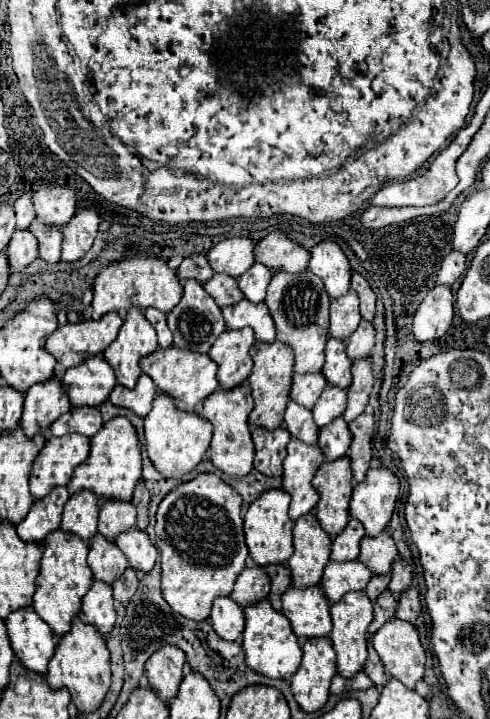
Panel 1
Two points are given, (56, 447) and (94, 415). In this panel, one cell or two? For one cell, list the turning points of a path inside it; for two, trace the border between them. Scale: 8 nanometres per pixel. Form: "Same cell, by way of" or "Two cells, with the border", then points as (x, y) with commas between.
Two cells, with the border (51, 435), (60, 437), (68, 434), (78, 433), (83, 435), (83, 437), (88, 437), (90, 439)

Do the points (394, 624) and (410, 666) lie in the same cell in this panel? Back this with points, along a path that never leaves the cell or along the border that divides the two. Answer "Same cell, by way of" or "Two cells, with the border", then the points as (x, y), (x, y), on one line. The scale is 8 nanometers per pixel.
Same cell, by way of (402, 645)

